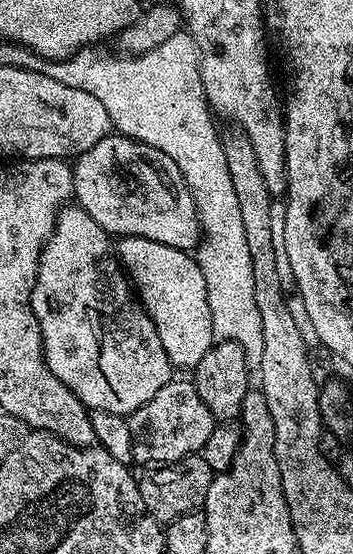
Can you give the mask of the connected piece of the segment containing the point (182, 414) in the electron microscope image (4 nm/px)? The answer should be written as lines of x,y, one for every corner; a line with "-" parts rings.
171,380
168,384
164,384
150,400
129,415
128,429
130,439
134,442
134,462
161,464
175,462
180,458
186,458
189,454
199,453
204,440
212,436
214,425
216,419
200,400
193,381

